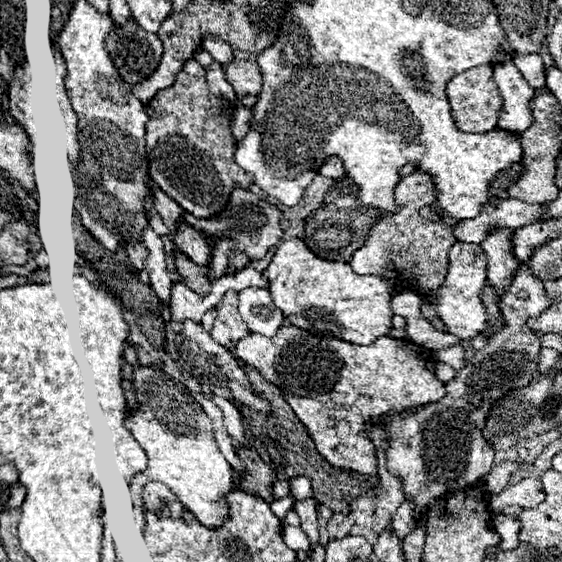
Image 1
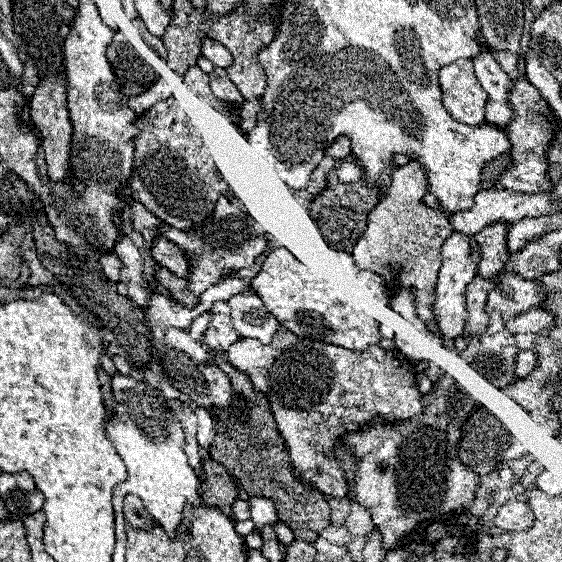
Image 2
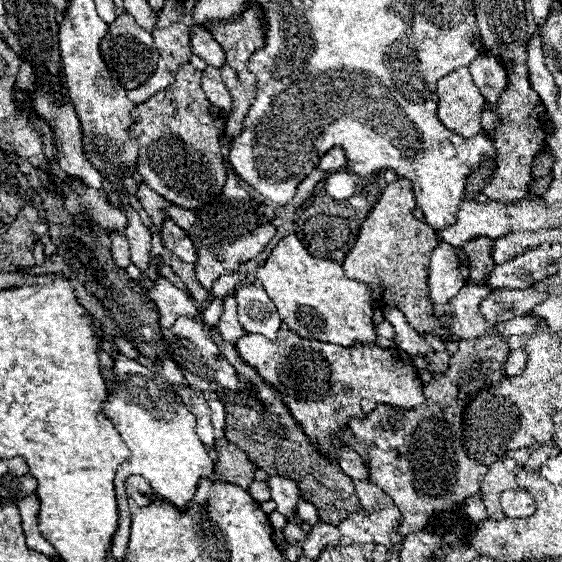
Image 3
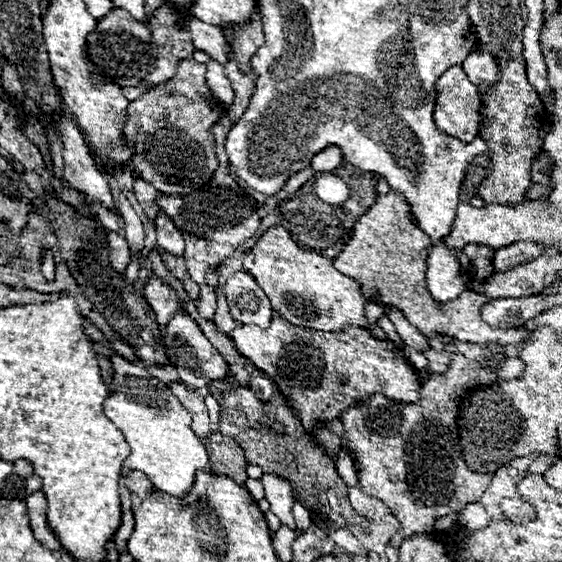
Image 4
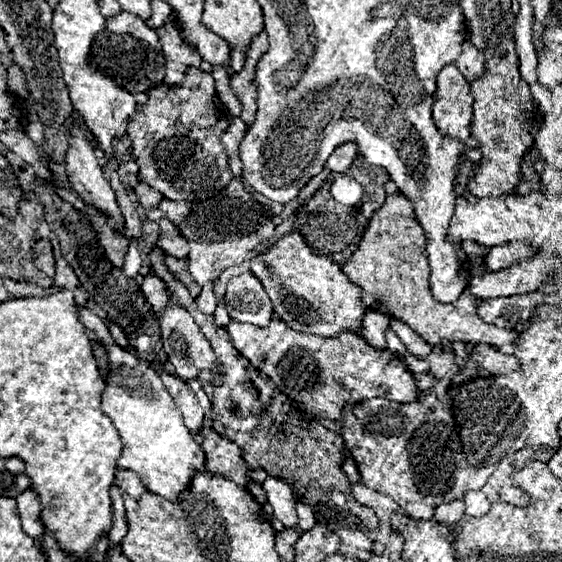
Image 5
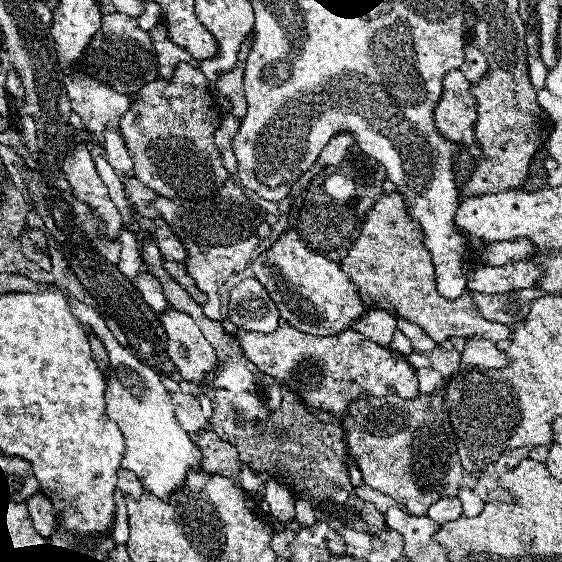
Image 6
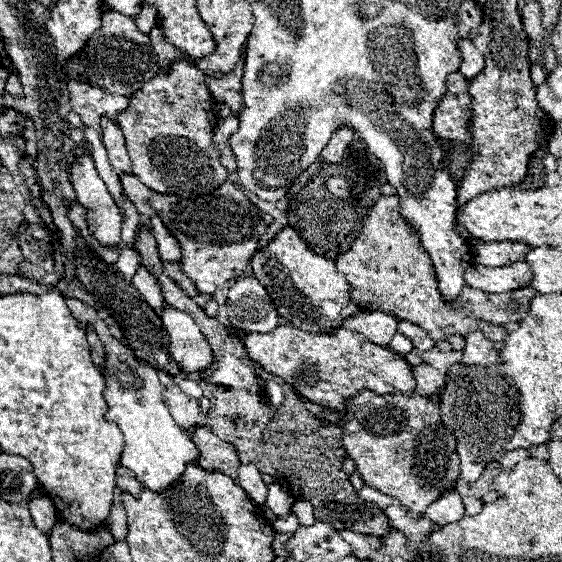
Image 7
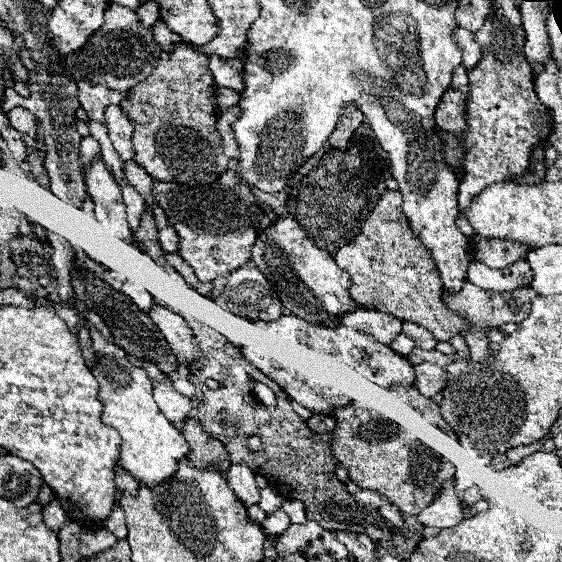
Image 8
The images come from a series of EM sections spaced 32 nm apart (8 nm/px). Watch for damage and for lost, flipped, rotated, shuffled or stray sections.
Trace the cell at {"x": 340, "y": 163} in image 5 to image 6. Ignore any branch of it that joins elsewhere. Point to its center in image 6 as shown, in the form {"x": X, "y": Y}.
{"x": 334, "y": 154}

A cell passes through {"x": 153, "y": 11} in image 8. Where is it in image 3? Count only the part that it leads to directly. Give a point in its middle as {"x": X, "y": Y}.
{"x": 156, "y": 0}

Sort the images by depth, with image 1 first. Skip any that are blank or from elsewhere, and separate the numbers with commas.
1, 2, 3, 4, 5, 6, 7, 8

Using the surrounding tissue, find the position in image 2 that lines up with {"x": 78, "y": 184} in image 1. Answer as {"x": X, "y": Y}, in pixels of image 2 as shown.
{"x": 54, "y": 197}

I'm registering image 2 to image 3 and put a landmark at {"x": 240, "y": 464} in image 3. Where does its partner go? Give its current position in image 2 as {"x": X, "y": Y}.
{"x": 220, "y": 481}

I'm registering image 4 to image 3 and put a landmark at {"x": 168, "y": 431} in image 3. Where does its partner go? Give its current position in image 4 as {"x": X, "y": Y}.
{"x": 168, "y": 430}

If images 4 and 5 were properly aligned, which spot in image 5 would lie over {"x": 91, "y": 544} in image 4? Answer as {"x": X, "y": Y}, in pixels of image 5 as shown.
{"x": 82, "y": 546}

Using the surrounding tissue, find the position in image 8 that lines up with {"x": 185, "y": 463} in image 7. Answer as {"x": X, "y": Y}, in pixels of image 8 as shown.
{"x": 179, "y": 463}

